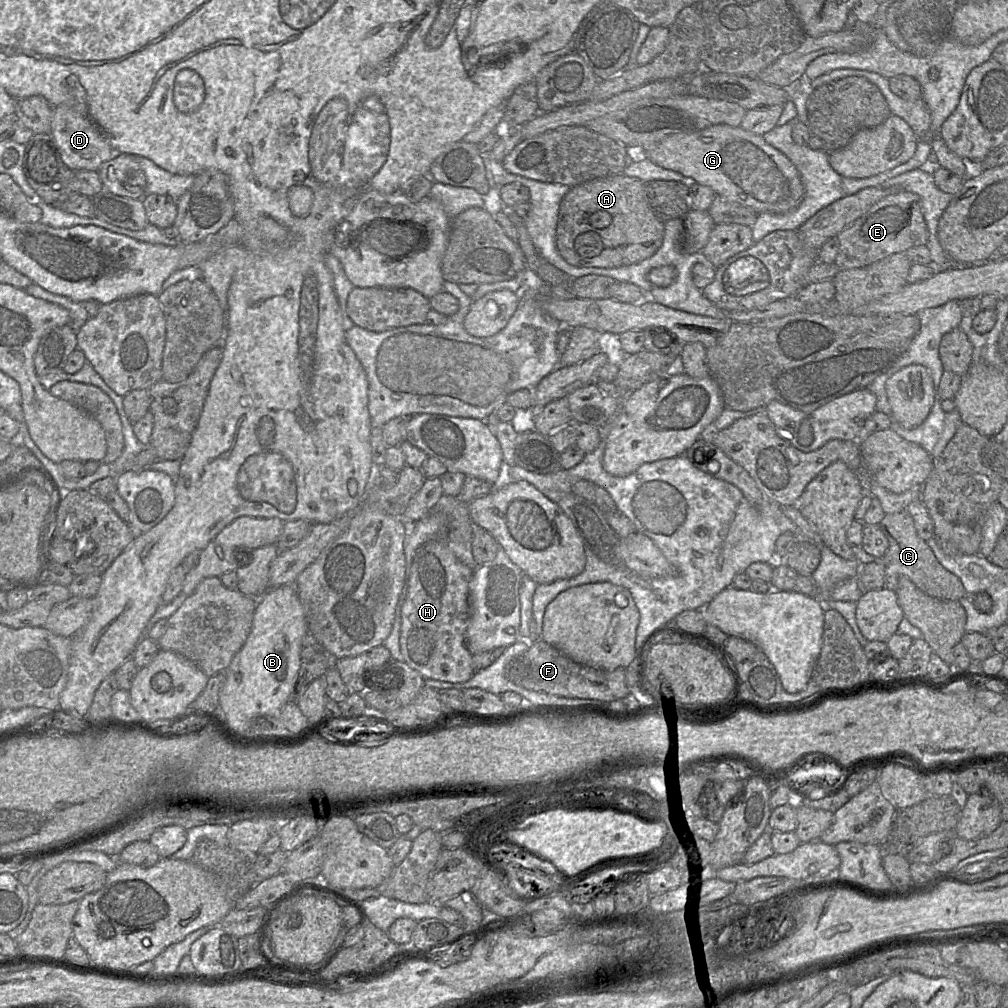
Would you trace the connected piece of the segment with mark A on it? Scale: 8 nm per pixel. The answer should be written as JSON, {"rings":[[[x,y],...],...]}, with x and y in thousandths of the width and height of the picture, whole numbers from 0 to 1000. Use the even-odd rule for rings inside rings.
{"rings":[[[612,173],[570,184],[556,200],[552,224],[552,246],[570,265],[611,266],[634,261],[655,246],[659,220],[647,210],[640,181]]]}

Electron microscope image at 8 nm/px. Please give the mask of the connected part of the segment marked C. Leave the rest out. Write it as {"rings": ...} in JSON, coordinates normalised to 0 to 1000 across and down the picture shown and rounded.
{"rings":[[[899,506],[879,510],[872,522],[882,539],[874,555],[878,569],[878,582],[888,586],[892,574],[899,572],[914,586],[926,593],[950,596],[957,590],[957,584],[951,573],[933,560],[920,538],[911,532],[906,514]]]}

